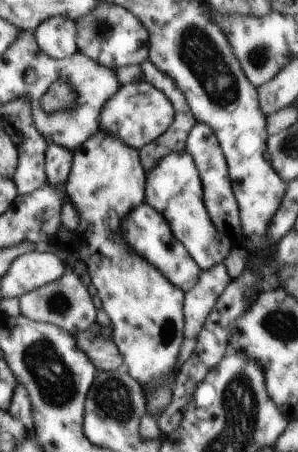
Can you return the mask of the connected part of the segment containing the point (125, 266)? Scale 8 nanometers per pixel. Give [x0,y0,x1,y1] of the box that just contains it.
[66,130,185,418]

